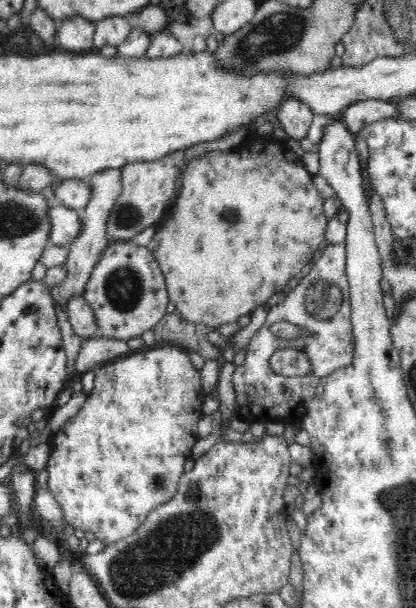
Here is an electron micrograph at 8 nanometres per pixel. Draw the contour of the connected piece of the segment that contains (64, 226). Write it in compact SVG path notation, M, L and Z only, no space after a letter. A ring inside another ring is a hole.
M51 205L50 218L52 224L50 243L60 247L70 246L82 229L79 211L64 205Z

